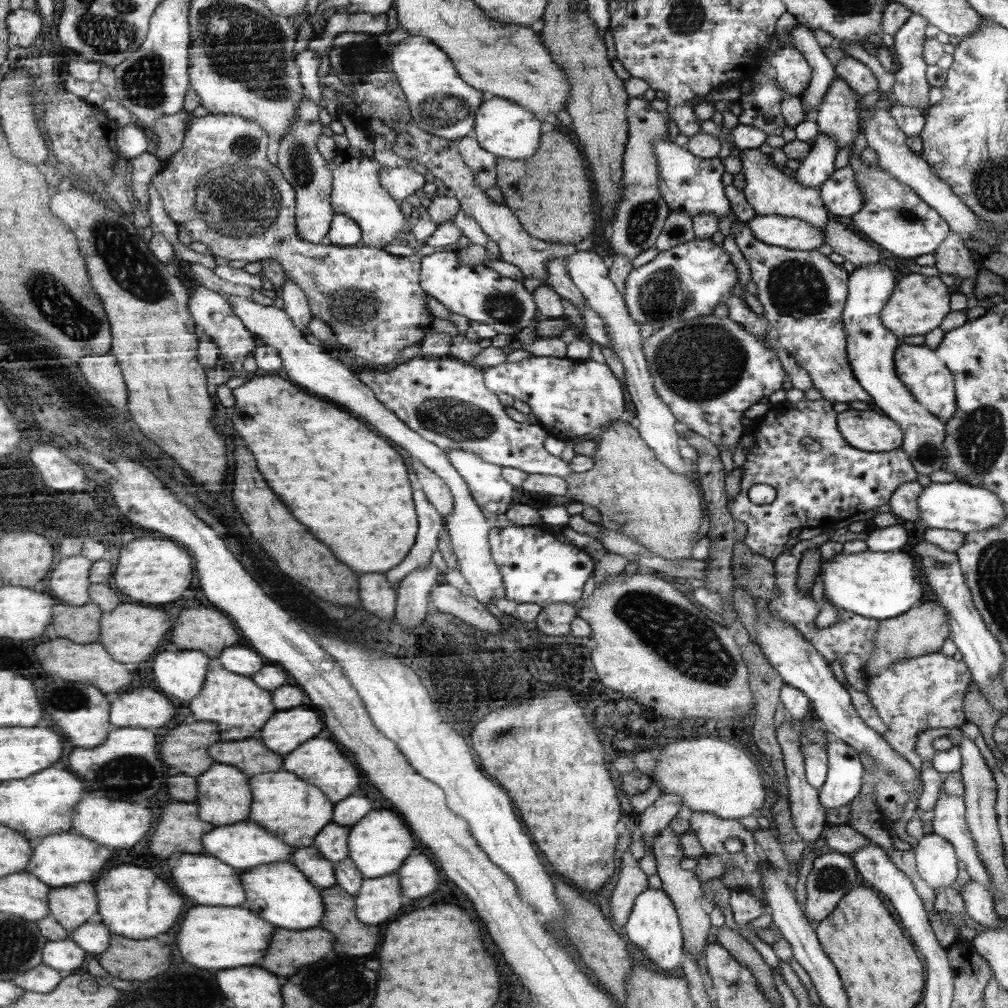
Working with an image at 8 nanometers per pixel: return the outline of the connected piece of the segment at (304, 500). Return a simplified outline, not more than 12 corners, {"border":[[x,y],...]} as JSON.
{"border":[[282,376],[232,390],[272,492],[354,572],[414,546],[406,464]]}

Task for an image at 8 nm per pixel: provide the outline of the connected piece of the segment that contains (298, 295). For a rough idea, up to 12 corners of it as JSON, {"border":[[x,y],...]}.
{"border":[[287,276],[277,292],[300,330],[313,316],[303,288]]}

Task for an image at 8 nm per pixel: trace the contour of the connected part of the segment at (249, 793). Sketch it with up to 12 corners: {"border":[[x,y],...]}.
{"border":[[214,764],[196,778],[202,819],[249,820],[254,792],[246,773]]}

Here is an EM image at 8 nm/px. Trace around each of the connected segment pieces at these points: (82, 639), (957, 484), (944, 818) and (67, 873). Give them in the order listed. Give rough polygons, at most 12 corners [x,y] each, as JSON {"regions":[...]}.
{"regions":[[[58,604],[60,638],[98,642],[103,610]],[[930,483],[918,496],[928,527],[964,535],[998,527],[990,489]],[[941,787],[933,832],[952,843],[970,878],[991,890],[963,797]],[[68,832],[34,844],[32,873],[53,888],[92,882],[110,848]]]}

